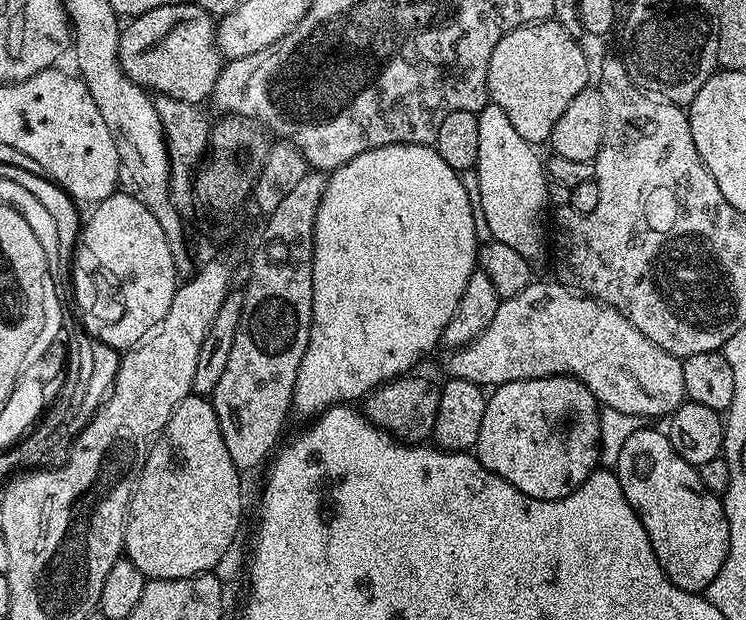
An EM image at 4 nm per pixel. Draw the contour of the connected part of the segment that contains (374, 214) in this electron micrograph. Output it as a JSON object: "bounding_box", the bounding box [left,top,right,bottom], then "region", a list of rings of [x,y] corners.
{"bounding_box":[292,144,478,418],"region":[[[391,144],[390,146],[382,146],[374,150],[366,150],[362,154],[358,154],[354,158],[350,158],[350,162],[346,162],[337,168],[335,172],[327,177],[324,185],[324,193],[320,199],[318,206],[318,214],[314,222],[314,306],[312,307],[312,325],[310,326],[310,342],[306,346],[306,354],[302,354],[302,366],[298,366],[298,378],[294,382],[294,390],[292,391],[292,407],[298,413],[308,416],[307,418],[315,418],[327,408],[335,408],[336,405],[345,402],[356,402],[361,397],[372,391],[373,388],[380,387],[381,384],[386,384],[390,380],[395,380],[396,377],[402,376],[413,371],[412,368],[435,344],[441,343],[446,326],[450,322],[450,318],[455,314],[458,302],[462,298],[462,290],[466,290],[466,282],[470,278],[472,272],[478,268],[478,241],[475,234],[474,214],[472,212],[470,198],[467,196],[466,190],[463,189],[460,181],[460,173],[455,172],[450,166],[446,166],[446,161],[442,159],[442,154],[438,154],[435,147],[427,144]]]}

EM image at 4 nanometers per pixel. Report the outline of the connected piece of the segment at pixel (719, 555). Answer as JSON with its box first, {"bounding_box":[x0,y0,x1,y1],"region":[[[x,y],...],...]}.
{"bounding_box":[614,426,728,593],"region":[[[649,426],[635,430],[634,434],[630,434],[630,438],[626,438],[614,471],[622,486],[622,494],[626,494],[626,502],[630,502],[630,506],[638,514],[650,538],[656,560],[670,578],[670,582],[687,592],[703,593],[710,586],[710,582],[714,582],[718,570],[722,570],[728,553],[728,519],[724,516],[721,497],[706,490],[699,471],[677,454],[661,429],[659,432]]]}

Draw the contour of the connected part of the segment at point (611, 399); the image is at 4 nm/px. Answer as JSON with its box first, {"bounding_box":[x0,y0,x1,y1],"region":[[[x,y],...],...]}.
{"bounding_box":[448,282,685,418],"region":[[[533,282],[526,286],[526,290],[522,290],[522,294],[511,298],[501,299],[498,306],[498,314],[494,314],[494,318],[490,322],[490,326],[486,326],[486,330],[482,330],[482,334],[478,334],[476,340],[472,340],[463,348],[455,349],[451,353],[452,356],[448,360],[448,376],[465,380],[466,382],[474,382],[481,386],[499,386],[509,384],[515,380],[537,380],[543,376],[575,376],[577,380],[581,380],[586,387],[594,394],[594,398],[600,401],[603,407],[613,407],[614,410],[620,410],[623,414],[636,415],[641,418],[648,416],[664,416],[676,411],[681,404],[685,403],[684,383],[682,382],[682,363],[679,359],[675,360],[673,353],[669,349],[658,346],[654,342],[650,342],[650,338],[646,338],[646,334],[642,334],[630,323],[622,313],[614,310],[609,304],[603,304],[600,300],[593,300],[590,296],[585,296],[579,291],[573,290],[571,287],[565,286],[559,282],[551,282],[552,284],[539,284]]]}

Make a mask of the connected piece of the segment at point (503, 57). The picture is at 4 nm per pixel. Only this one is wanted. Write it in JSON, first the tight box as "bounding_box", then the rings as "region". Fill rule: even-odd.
{"bounding_box":[488,22,589,144],"region":[[[557,22],[527,24],[506,34],[494,46],[488,67],[488,95],[491,103],[506,112],[510,123],[528,144],[551,141],[554,122],[562,118],[574,94],[589,87],[588,60],[576,45],[577,37]]]}

